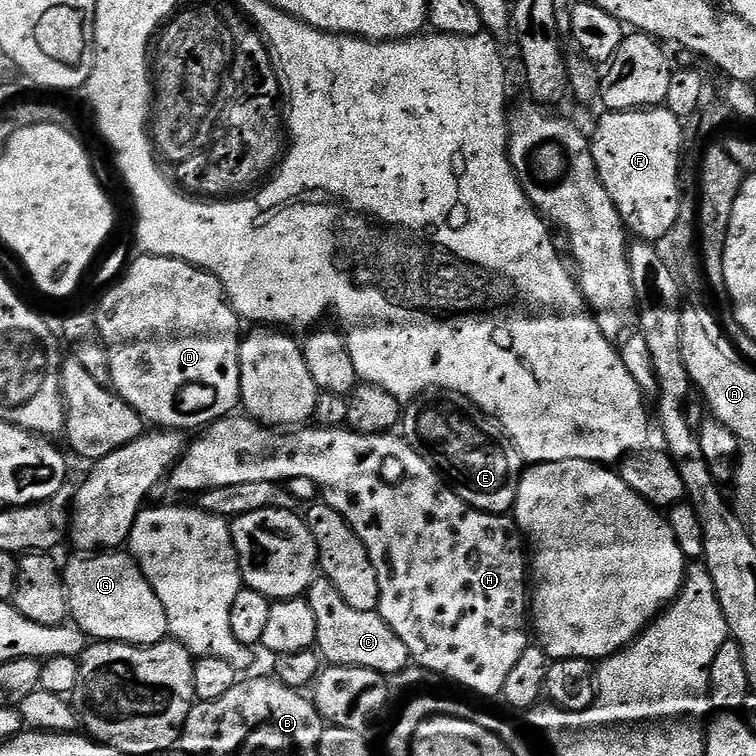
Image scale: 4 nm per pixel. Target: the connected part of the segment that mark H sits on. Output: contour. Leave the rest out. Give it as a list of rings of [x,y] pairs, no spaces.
[[[233,414],[223,416],[221,420],[215,420],[199,433],[196,441],[189,443],[172,466],[170,481],[176,492],[193,492],[199,494],[217,488],[218,486],[236,486],[238,482],[270,482],[280,484],[294,478],[310,478],[318,489],[323,503],[329,504],[358,534],[360,541],[366,546],[370,554],[370,562],[374,562],[374,570],[378,574],[378,590],[380,591],[379,613],[382,619],[406,642],[406,650],[413,661],[416,660],[428,672],[437,672],[480,696],[499,697],[504,690],[506,677],[511,668],[522,658],[524,651],[530,647],[530,564],[526,559],[526,541],[516,526],[516,521],[511,515],[498,512],[483,512],[474,506],[467,504],[453,488],[449,488],[447,482],[438,476],[436,472],[423,460],[420,455],[410,447],[408,441],[396,434],[383,432],[382,434],[362,434],[354,432],[345,426],[342,428],[321,428],[319,426],[296,426],[291,430],[281,430],[267,424],[259,424],[247,414]]]

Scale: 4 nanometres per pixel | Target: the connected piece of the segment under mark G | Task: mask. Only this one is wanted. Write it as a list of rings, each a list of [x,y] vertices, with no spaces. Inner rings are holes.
[[[101,550],[95,554],[80,554],[77,555],[77,560],[72,560],[62,568],[62,575],[64,577],[64,589],[68,595],[68,610],[70,613],[71,623],[80,628],[84,635],[96,642],[111,642],[114,644],[139,644],[141,646],[146,644],[157,644],[163,640],[169,639],[168,623],[166,622],[166,610],[162,610],[162,602],[158,602],[158,594],[154,594],[154,590],[150,586],[148,579],[142,574],[140,565],[132,559],[131,555],[124,550]]]

